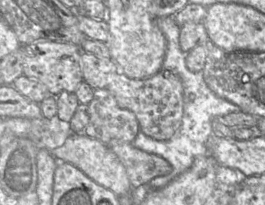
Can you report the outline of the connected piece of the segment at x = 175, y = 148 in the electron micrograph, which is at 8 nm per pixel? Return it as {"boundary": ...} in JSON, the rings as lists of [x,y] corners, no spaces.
{"boundary":[[[171,16],[157,18],[157,26],[166,39],[166,54],[162,65],[162,70],[168,70],[178,76],[183,85],[183,117],[179,130],[167,141],[155,140],[143,132],[139,131],[133,142],[134,147],[149,154],[158,155],[164,158],[171,165],[171,172],[168,175],[152,179],[148,186],[150,189],[160,189],[191,168],[194,160],[200,156],[210,154],[207,148],[207,142],[213,135],[212,122],[214,118],[223,117],[230,113],[240,112],[241,109],[213,93],[206,85],[202,71],[194,73],[186,66],[186,53],[179,45],[180,26]]]}

